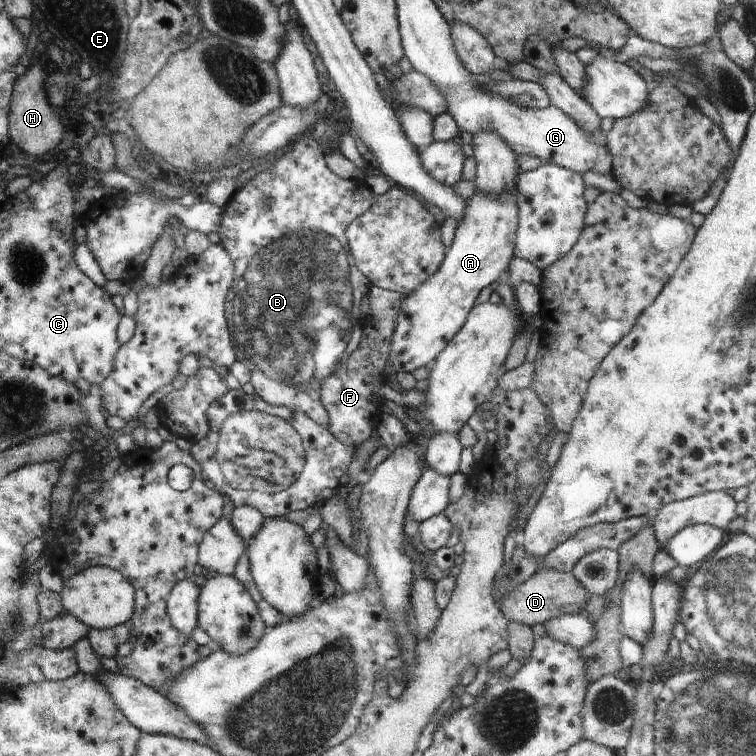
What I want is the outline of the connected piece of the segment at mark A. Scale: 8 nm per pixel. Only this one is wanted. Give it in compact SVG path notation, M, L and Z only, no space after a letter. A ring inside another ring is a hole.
M515 188L492 197L480 192L467 202L467 212L456 230L452 245L446 250L441 269L417 290L404 296L393 333L390 359L395 372L412 372L435 362L442 350L465 326L468 312L482 292L510 264L517 233L517 199Z

